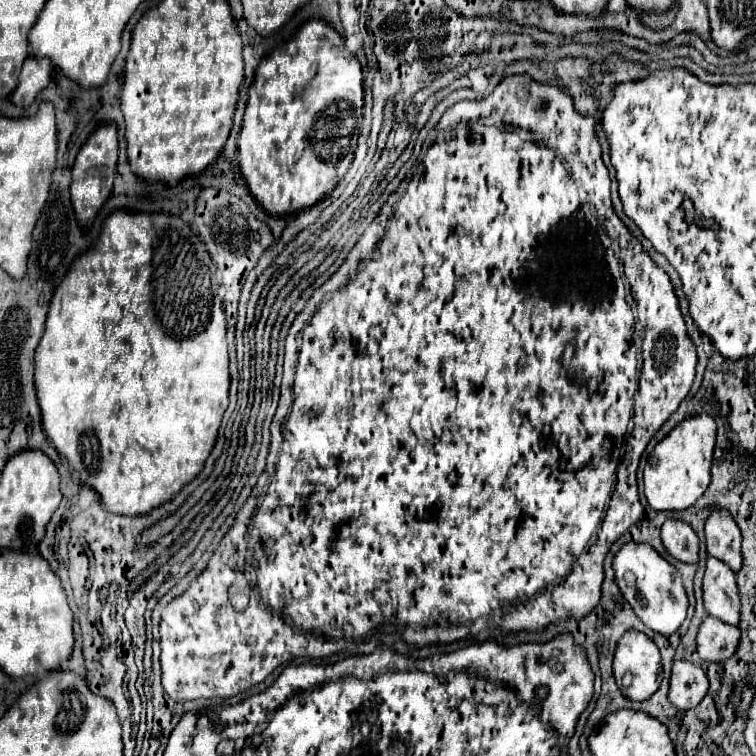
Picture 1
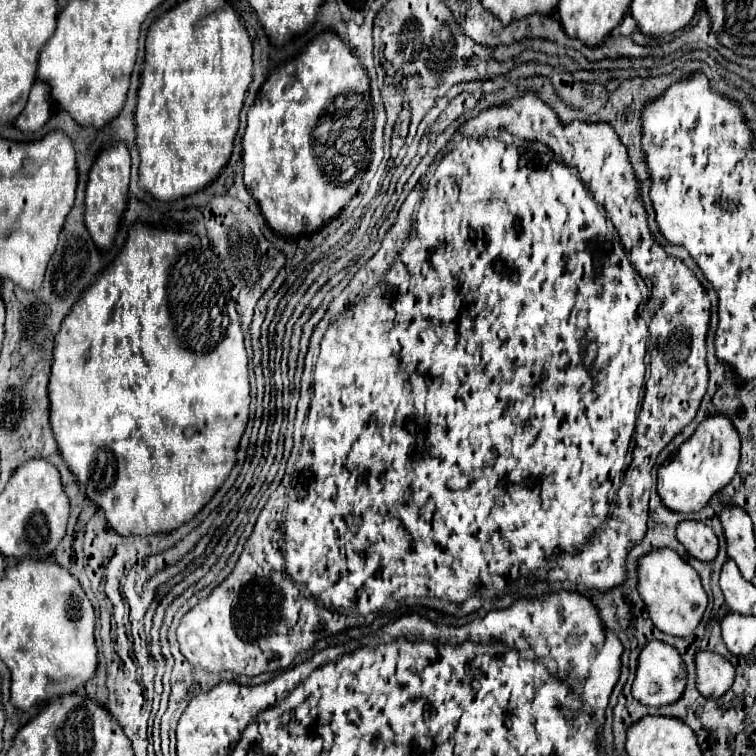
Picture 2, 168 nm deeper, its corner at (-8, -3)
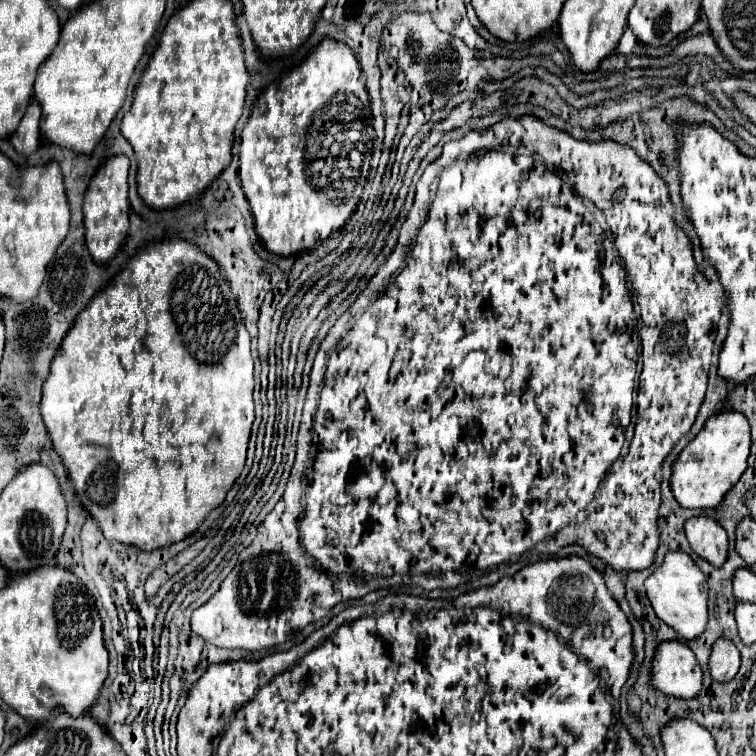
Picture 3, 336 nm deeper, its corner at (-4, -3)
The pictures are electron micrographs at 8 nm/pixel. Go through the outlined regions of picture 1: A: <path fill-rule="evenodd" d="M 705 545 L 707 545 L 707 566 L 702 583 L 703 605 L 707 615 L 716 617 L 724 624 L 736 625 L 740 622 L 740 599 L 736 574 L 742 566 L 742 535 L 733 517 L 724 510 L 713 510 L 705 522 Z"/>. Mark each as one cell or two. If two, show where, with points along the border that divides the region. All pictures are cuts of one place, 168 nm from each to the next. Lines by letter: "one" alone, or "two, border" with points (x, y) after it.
A: two, border (709, 556), (722, 561), (736, 573)

